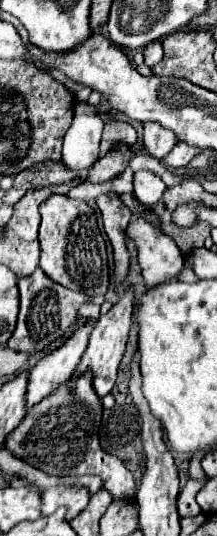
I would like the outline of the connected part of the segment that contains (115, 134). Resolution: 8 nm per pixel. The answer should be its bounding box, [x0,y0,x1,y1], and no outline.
[100,120,136,156]

